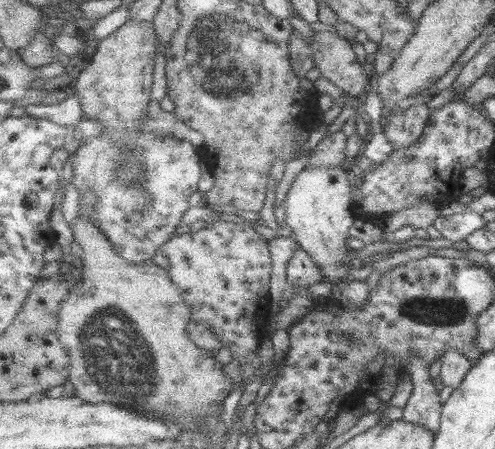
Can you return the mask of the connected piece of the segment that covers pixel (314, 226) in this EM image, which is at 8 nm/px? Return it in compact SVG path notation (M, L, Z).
M314 166L304 169L296 177L286 199L286 221L294 236L308 254L321 266L325 282L341 285L348 282L352 270L350 230L356 224L358 214L354 209L353 188L346 168L340 166Z

